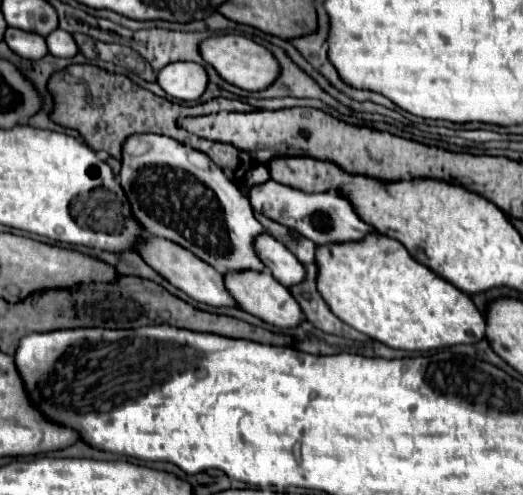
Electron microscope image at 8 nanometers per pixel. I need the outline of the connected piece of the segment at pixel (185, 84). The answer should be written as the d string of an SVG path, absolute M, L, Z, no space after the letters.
M169 63L159 71L157 83L179 101L197 101L205 93L209 77L199 63Z

